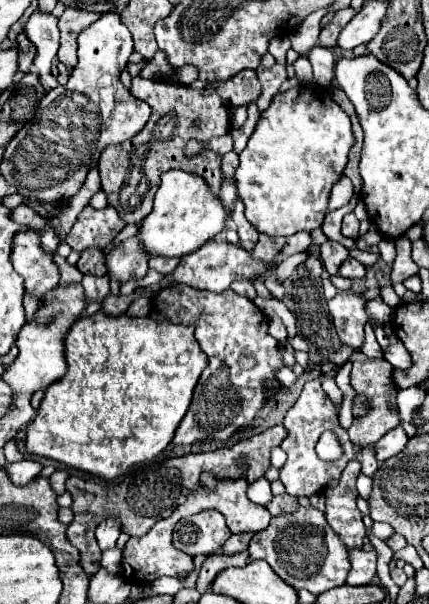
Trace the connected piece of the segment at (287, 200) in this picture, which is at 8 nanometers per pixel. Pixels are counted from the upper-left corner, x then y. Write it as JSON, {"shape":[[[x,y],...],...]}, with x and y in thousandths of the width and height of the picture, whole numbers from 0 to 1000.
{"shape":[[[704,141],[643,154],[629,177],[606,190],[573,247],[559,253],[559,273],[545,290],[555,300],[555,326],[573,339],[573,363],[592,369],[601,382],[634,392],[676,392],[695,382],[741,379],[765,346],[769,316],[779,303],[802,293],[811,250],[821,240],[825,220],[816,210],[816,194],[793,180],[783,167],[774,167],[769,151],[732,141]]]}

